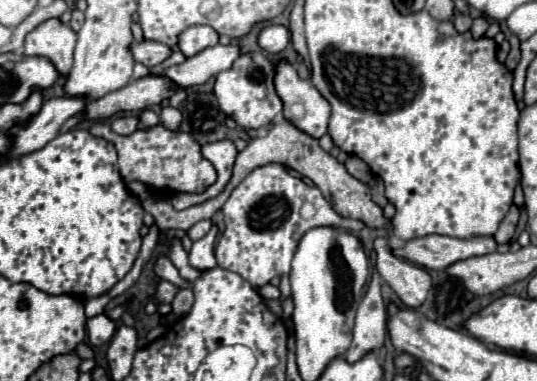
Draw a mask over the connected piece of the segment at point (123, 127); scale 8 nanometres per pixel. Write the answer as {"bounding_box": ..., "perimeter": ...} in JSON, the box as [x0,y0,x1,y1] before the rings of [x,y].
{"bounding_box":[111,115,139,135],"perimeter":[[[119,115],[115,119],[111,119],[111,129],[119,135],[129,135],[137,129],[139,125],[139,117],[137,115]]]}

